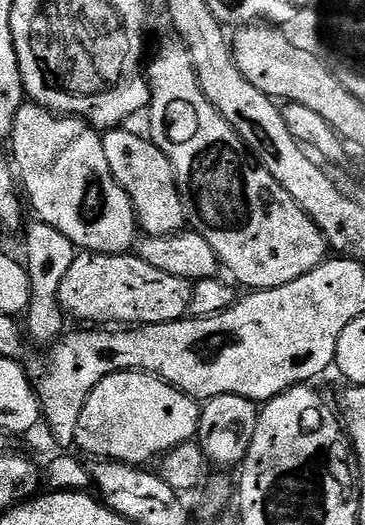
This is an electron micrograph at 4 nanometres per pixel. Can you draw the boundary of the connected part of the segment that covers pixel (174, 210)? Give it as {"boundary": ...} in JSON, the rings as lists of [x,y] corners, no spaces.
{"boundary":[[[107,130],[102,133],[105,159],[109,162],[109,170],[121,190],[129,194],[129,202],[135,211],[135,218],[139,227],[148,236],[172,236],[184,231],[187,224],[187,211],[181,202],[179,187],[175,184],[175,175],[171,169],[169,158],[146,135],[138,136],[135,132],[127,130]]]}

